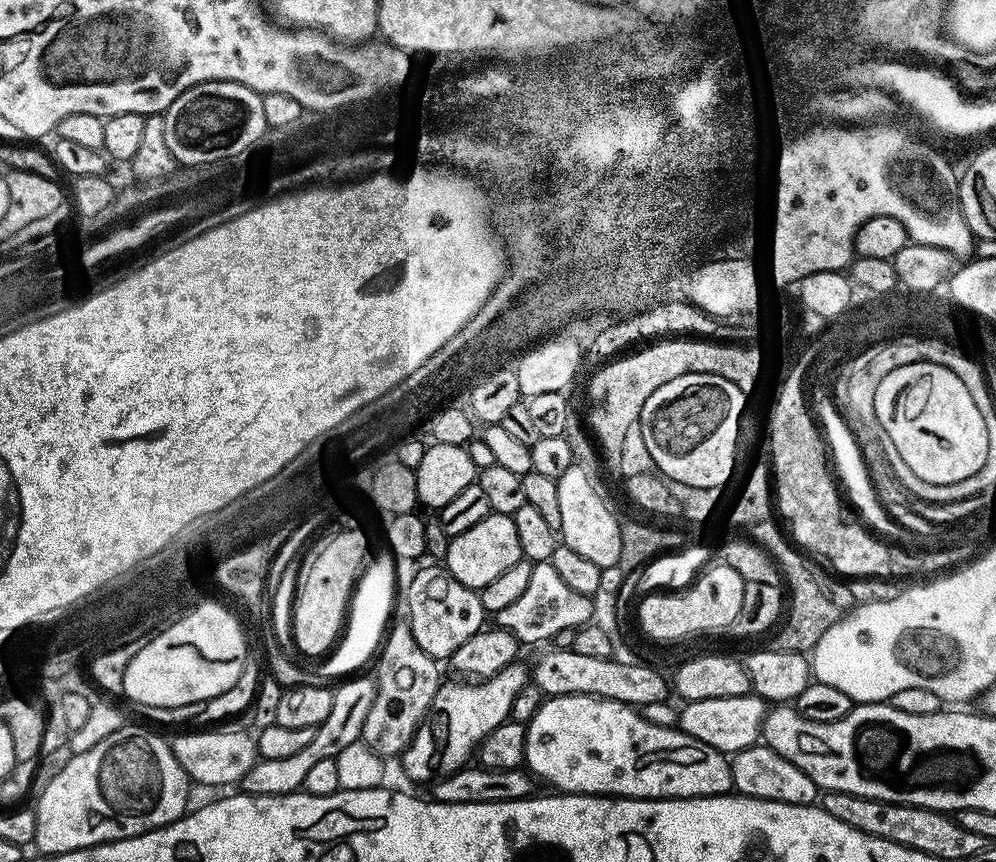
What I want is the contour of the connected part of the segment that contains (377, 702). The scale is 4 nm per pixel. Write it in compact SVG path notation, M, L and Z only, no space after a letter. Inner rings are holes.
M404 622L391 625L390 631L379 649L378 659L375 664L376 697L370 706L370 712L366 714L366 722L362 722L360 735L363 743L367 744L368 748L374 750L380 757L399 757L408 749L408 743L412 740L413 734L419 730L420 723L422 723L424 716L434 702L434 694L438 694L442 683L442 677L440 677L441 665L433 656L426 654L422 650L422 646L418 646L418 642L414 642L414 634L408 629L407 623Z

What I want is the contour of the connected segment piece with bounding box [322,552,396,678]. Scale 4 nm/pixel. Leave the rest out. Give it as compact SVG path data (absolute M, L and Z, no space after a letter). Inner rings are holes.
M385 552L385 554L378 555L372 562L370 560L363 569L349 599L341 638L331 654L323 661L325 662L322 668L324 675L340 676L339 678L351 675L359 671L358 668L369 659L370 662L375 652L381 647L394 604L394 580L396 578L394 566L396 562L392 554Z

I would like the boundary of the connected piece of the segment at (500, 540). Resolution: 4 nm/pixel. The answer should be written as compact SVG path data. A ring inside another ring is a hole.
M489 511L482 522L449 539L446 567L455 580L468 588L479 590L486 586L486 582L494 582L498 574L510 570L510 566L514 566L514 562L518 562L523 556L524 541L518 534L516 520L506 514Z

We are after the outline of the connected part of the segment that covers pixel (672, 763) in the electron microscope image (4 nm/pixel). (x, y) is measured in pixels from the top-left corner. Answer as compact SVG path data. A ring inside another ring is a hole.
M574 694L573 696L550 696L540 705L534 718L526 725L526 750L524 751L524 764L527 771L537 781L545 780L549 789L560 794L579 794L582 796L614 796L617 798L631 798L633 800L671 800L673 798L687 798L690 796L722 796L733 791L732 766L729 757L718 751L714 746L702 742L693 736L687 736L679 727L663 728L654 726L633 705L623 704L617 700L607 700L601 696L587 696Z

